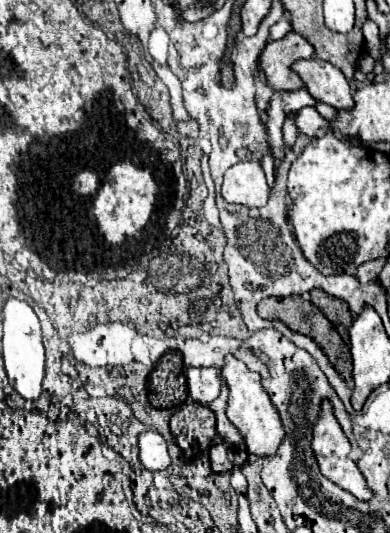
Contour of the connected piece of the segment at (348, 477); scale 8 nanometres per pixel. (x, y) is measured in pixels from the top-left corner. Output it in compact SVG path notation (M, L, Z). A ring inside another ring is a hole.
M328 400L322 402L320 406L320 416L318 416L318 422L314 424L312 428L312 450L314 450L314 456L316 456L316 462L320 466L320 472L332 480L334 484L338 484L340 488L348 490L350 494L354 494L358 500L368 500L372 496L372 492L366 488L366 482L364 482L364 476L360 474L358 466L348 458L350 454L350 442L348 438L344 436L340 424L336 422L334 414L332 414L332 404Z

